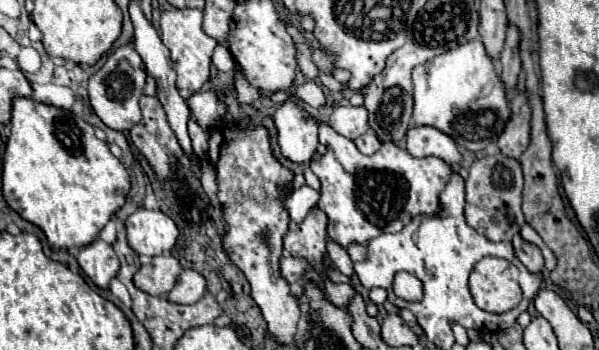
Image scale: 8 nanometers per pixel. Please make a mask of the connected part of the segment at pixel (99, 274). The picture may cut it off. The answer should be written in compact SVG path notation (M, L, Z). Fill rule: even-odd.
M101 238L81 248L77 254L77 262L81 270L91 278L91 282L99 288L109 288L109 282L119 272L119 258L115 250Z

